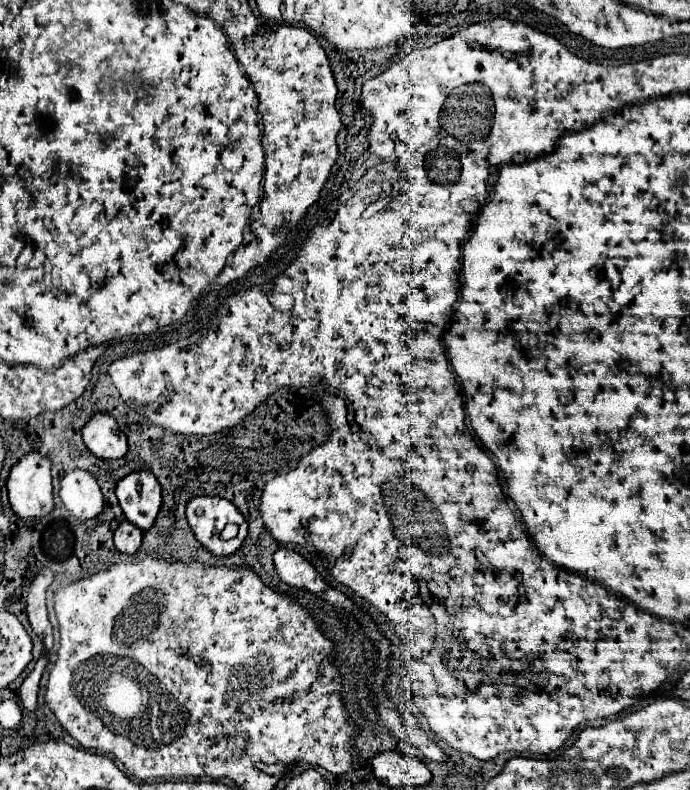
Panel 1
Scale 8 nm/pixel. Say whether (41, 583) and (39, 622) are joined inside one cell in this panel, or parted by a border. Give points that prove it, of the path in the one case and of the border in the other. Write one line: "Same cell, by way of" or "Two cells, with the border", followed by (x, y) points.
Same cell, by way of (36, 603)

